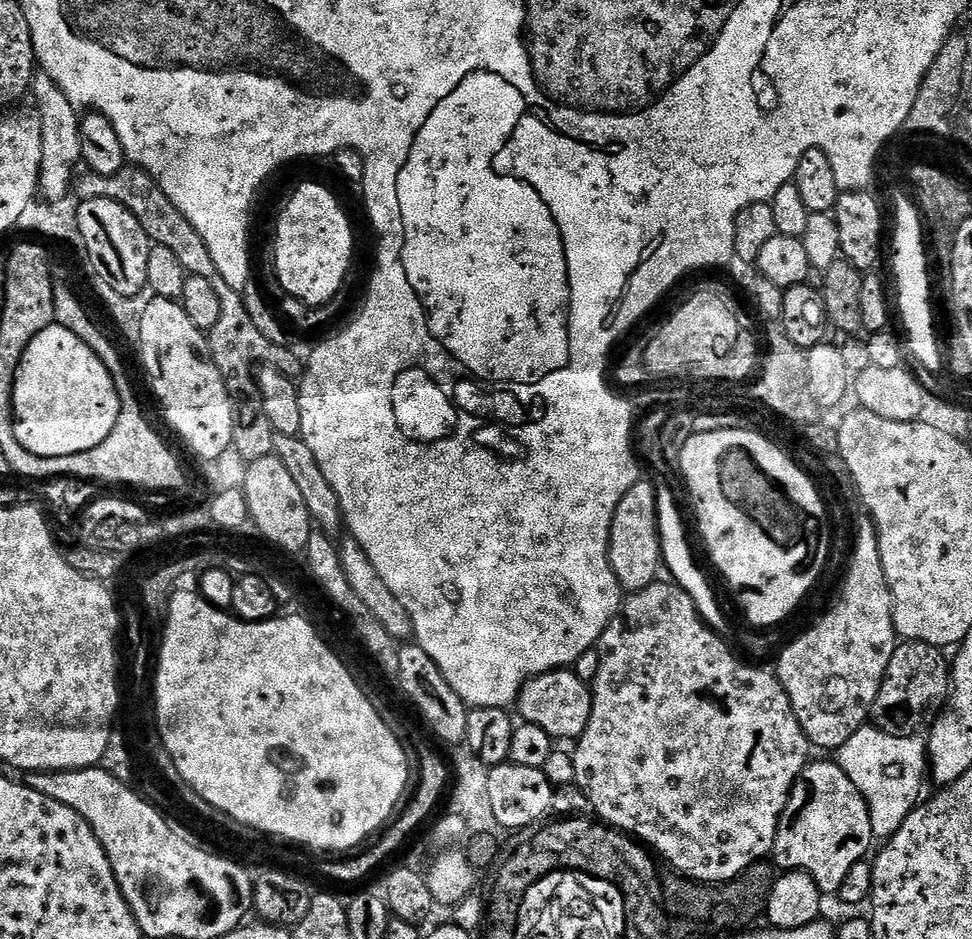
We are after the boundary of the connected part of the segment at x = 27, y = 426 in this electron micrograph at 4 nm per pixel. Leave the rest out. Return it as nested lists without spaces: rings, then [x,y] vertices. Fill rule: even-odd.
[[[55,322],[30,342],[16,369],[16,384],[12,387],[16,437],[32,458],[78,454],[98,446],[114,430],[121,403],[107,366],[96,357],[94,350],[78,334],[70,334],[70,330]]]

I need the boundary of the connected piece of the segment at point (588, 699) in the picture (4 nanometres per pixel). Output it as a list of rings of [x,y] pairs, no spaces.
[[[572,670],[548,672],[533,677],[524,685],[518,697],[519,708],[519,719],[523,723],[546,730],[553,741],[575,742],[580,739],[592,717],[592,689],[587,683],[584,685]]]

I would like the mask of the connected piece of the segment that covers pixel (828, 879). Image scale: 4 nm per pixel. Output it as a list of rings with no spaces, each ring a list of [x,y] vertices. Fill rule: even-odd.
[[[831,759],[810,762],[804,772],[796,779],[796,785],[788,796],[788,805],[780,816],[780,825],[776,831],[776,844],[771,855],[776,856],[774,864],[780,870],[795,870],[804,872],[820,888],[821,893],[839,893],[840,887],[846,882],[851,868],[863,861],[868,855],[868,847],[874,844],[872,834],[872,816],[868,812],[868,804],[862,798],[858,786],[850,782],[848,775],[841,770],[840,765]]]

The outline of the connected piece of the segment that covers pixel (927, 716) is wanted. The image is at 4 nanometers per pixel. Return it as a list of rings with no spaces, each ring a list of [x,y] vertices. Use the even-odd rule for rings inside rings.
[[[907,641],[897,645],[872,707],[873,727],[895,737],[919,737],[931,729],[940,706],[947,703],[952,685],[950,662],[943,654],[939,647],[924,642]]]

